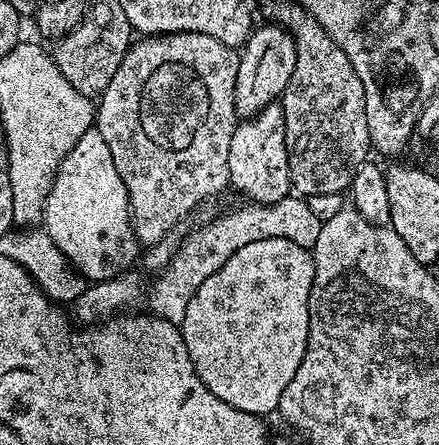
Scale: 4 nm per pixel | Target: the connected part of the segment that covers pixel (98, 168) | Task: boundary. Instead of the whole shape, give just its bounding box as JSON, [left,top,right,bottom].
[42,129,142,283]

